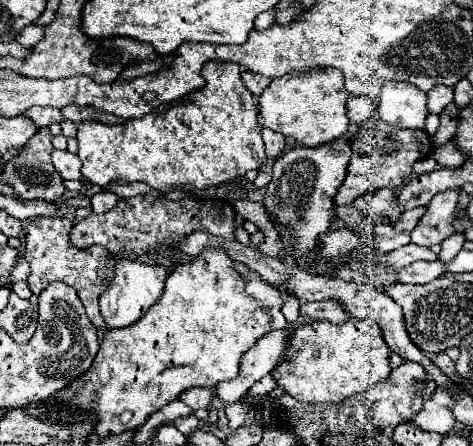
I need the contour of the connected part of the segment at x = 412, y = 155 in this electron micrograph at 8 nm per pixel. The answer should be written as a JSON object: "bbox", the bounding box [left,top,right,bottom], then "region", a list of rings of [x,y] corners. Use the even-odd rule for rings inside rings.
{"bbox":[333,123,433,205],"region":[[[379,123],[375,129],[359,129],[351,139],[351,163],[347,167],[347,177],[341,183],[337,195],[333,197],[335,205],[349,205],[359,195],[377,191],[381,187],[399,189],[411,179],[411,167],[415,161],[427,157],[433,151],[431,139],[425,131],[397,129],[387,123]]]}

